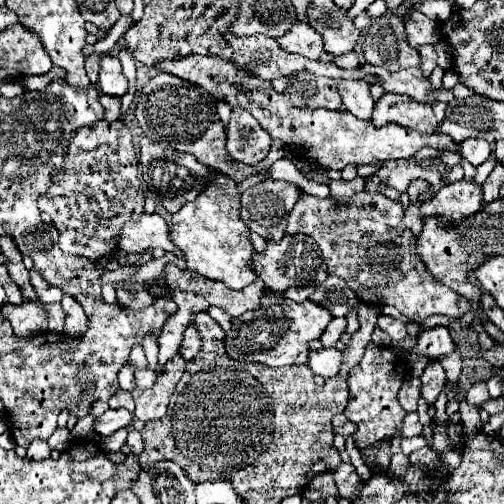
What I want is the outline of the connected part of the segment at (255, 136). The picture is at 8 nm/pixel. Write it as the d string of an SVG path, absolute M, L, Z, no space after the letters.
M232 110L228 134L228 154L242 164L260 164L268 154L268 134L246 110Z

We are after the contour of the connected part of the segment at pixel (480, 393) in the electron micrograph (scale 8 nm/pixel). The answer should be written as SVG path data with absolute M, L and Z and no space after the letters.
M476 382L476 384L468 390L468 394L466 394L466 402L468 402L470 406L484 404L488 398L490 398L490 394L488 394L488 388L486 388L486 382Z

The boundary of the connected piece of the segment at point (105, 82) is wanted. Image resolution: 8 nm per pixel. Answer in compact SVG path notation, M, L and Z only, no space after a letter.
M108 54L100 58L98 88L102 94L110 94L110 96L122 96L128 90L128 82L122 74L122 66L118 58L108 56Z

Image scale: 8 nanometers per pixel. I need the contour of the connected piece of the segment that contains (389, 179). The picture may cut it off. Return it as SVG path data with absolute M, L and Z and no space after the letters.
M402 158L402 160L388 160L382 166L382 170L368 176L366 190L380 192L380 182L386 182L386 184L394 186L398 192L404 192L408 188L408 184L416 179L426 180L432 186L434 196L442 188L441 175L436 170L436 162L426 168L420 168L416 158Z

